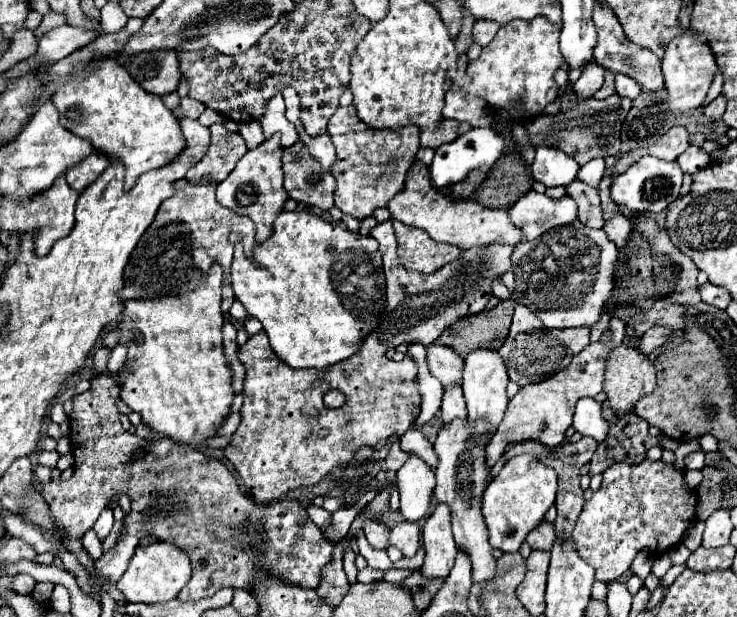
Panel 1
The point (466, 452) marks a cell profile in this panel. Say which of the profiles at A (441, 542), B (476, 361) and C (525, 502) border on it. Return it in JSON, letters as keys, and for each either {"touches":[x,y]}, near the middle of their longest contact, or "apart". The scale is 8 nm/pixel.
{"A":{"touches":[451,524]},"B":{"touches":[482,419]},"C":{"touches":[483,515]}}

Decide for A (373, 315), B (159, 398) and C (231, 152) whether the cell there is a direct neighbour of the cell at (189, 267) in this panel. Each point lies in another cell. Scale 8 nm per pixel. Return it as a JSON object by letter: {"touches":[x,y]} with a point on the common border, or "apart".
{"A":{"touches":[229,272]},"B":{"touches":[192,290]},"C":{"touches":[199,182]}}

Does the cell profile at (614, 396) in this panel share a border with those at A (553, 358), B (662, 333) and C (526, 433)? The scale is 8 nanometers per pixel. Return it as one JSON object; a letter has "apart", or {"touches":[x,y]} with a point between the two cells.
{"A":"apart","B":{"touches":[642,352]},"C":{"touches":[606,362]}}

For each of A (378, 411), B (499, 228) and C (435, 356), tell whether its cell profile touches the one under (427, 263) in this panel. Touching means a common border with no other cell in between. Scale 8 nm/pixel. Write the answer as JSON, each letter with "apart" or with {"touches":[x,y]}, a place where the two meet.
{"A":{"touches":[411,269]},"B":{"touches":[426,233]},"C":"apart"}

